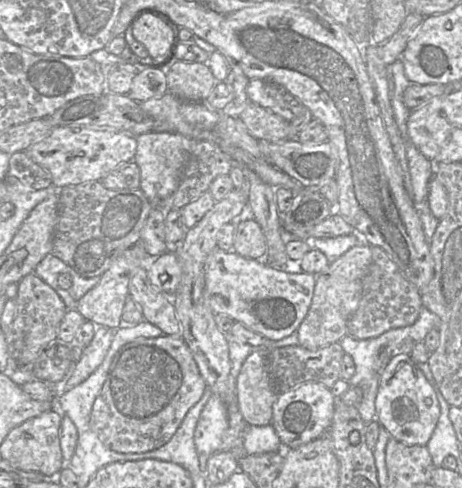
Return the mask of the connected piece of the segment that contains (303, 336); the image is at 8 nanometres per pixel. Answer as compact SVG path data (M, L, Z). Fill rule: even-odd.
M357 245L330 263L326 271L316 276L311 305L297 329L299 345L309 350L316 350L338 342L347 335L348 322L359 306L362 280L371 261L371 247Z

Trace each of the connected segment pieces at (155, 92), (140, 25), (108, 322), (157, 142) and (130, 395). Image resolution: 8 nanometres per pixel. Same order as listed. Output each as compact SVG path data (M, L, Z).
M152 67L138 72L127 95L140 103L151 98L160 97L166 93L168 93L168 86L164 68Z
M142 12L128 27L132 35L148 51L148 56L160 60L172 42L171 29L152 13Z
M135 243L116 258L110 267L100 276L100 281L84 296L82 296L75 306L85 320L92 321L98 327L107 327L116 331L122 326L122 312L129 294L129 275L132 269L138 266L148 266L153 257L149 256L141 243Z
M148 132L136 136L137 148L133 161L140 169L140 189L153 203L163 201L177 189L194 145L192 138L174 132Z
M180 336L139 337L123 345L114 356L102 390L94 401L90 427L105 446L116 452L142 453L158 449L172 438L206 387L192 352Z

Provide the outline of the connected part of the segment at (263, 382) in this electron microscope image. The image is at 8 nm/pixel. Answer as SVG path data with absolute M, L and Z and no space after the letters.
M255 349L244 361L236 378L240 412L248 425L271 424L273 404L280 392L269 373L267 352Z

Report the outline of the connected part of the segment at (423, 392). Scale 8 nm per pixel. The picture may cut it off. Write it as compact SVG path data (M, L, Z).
M409 354L395 355L381 372L375 408L379 424L391 437L410 446L425 446L440 416L435 391Z

